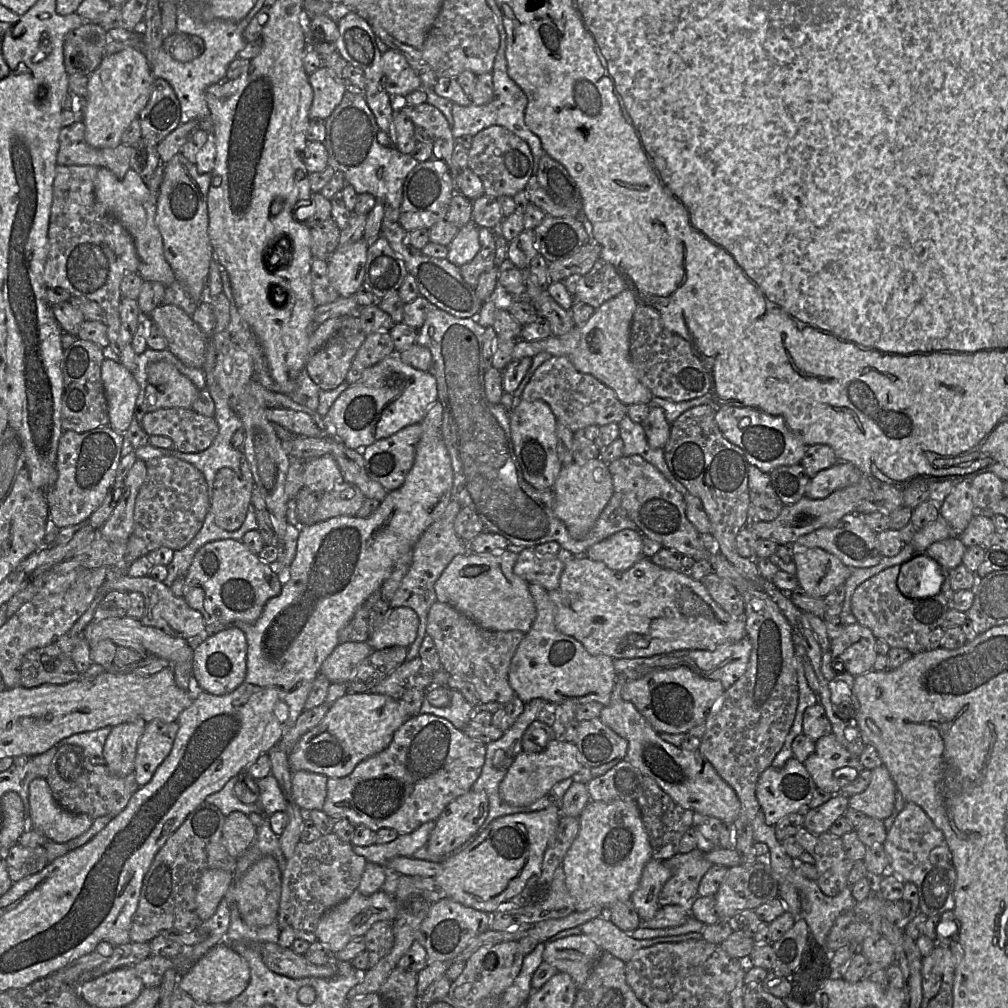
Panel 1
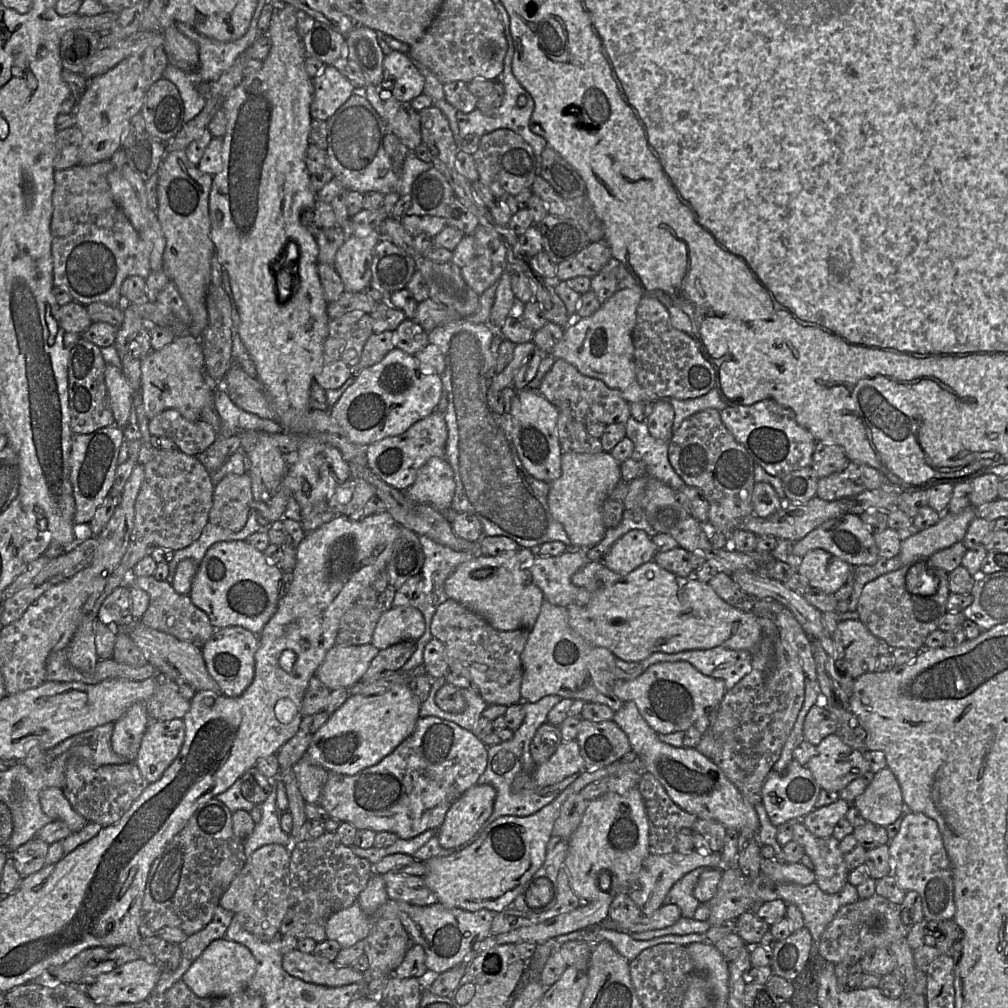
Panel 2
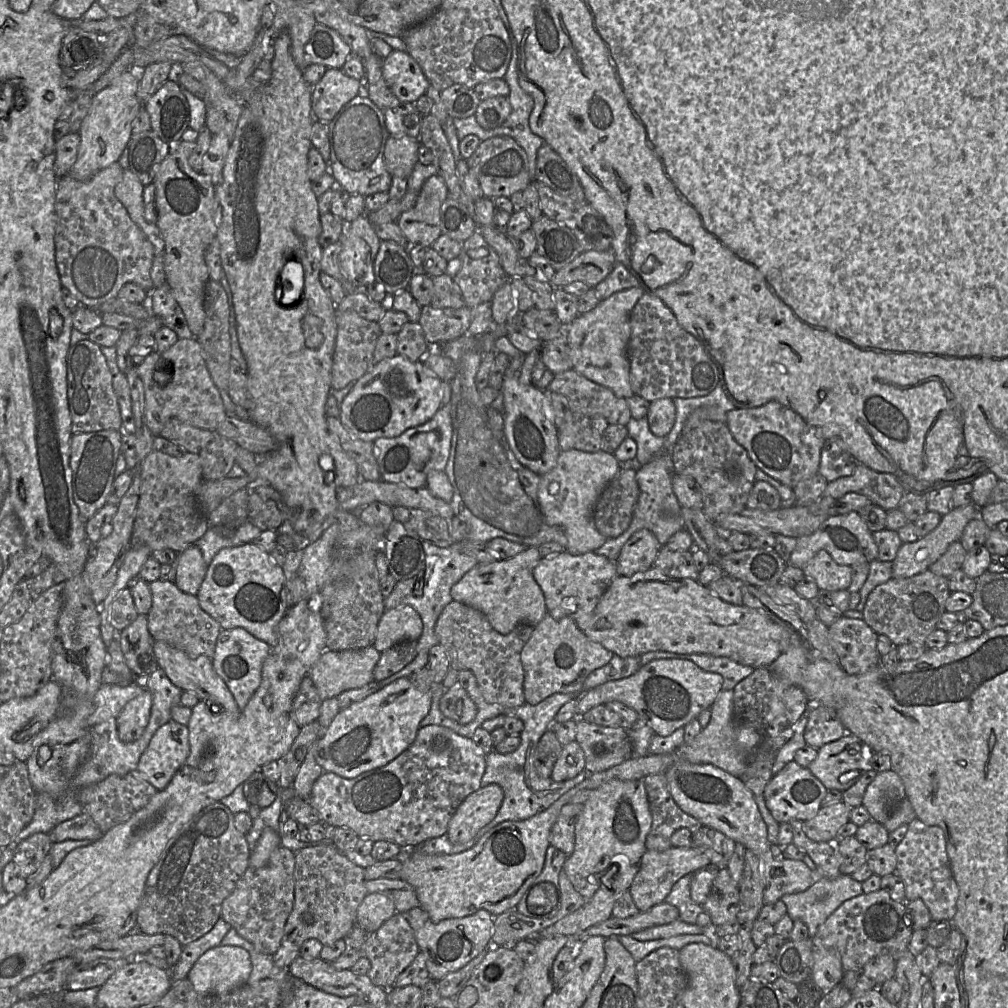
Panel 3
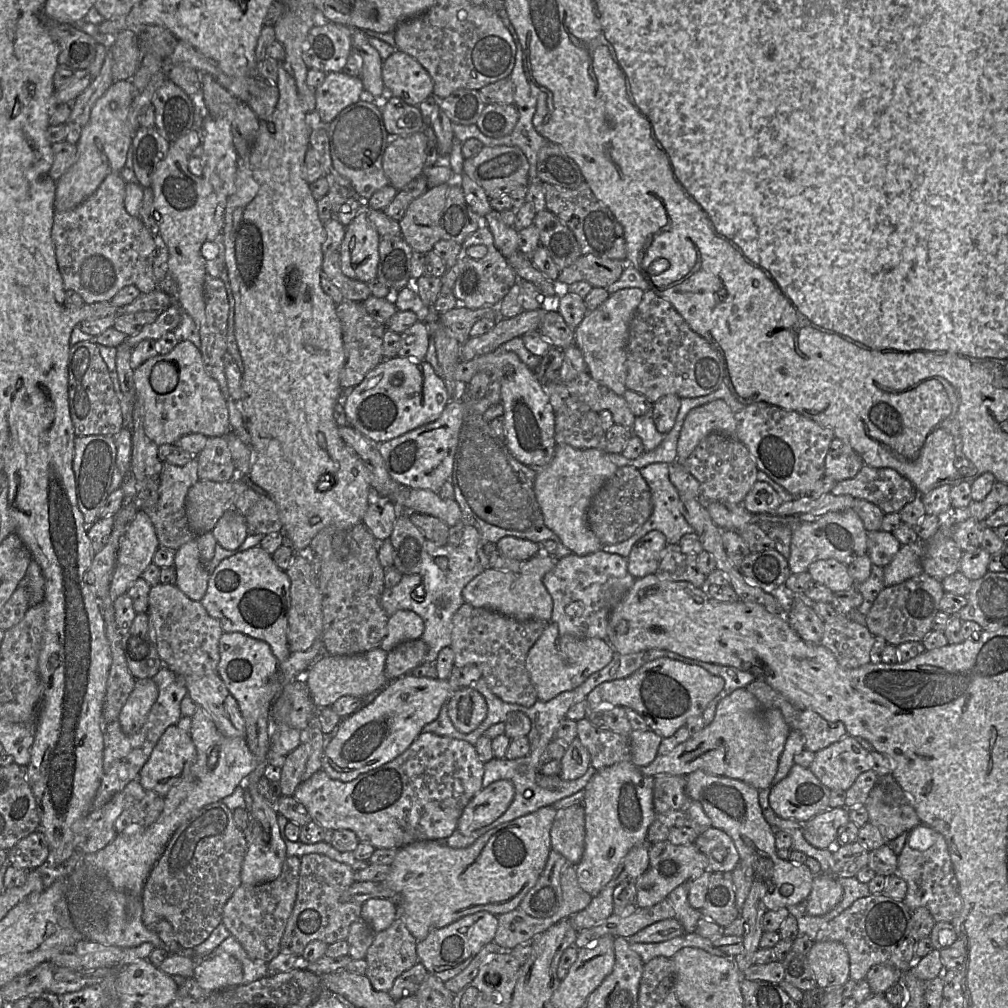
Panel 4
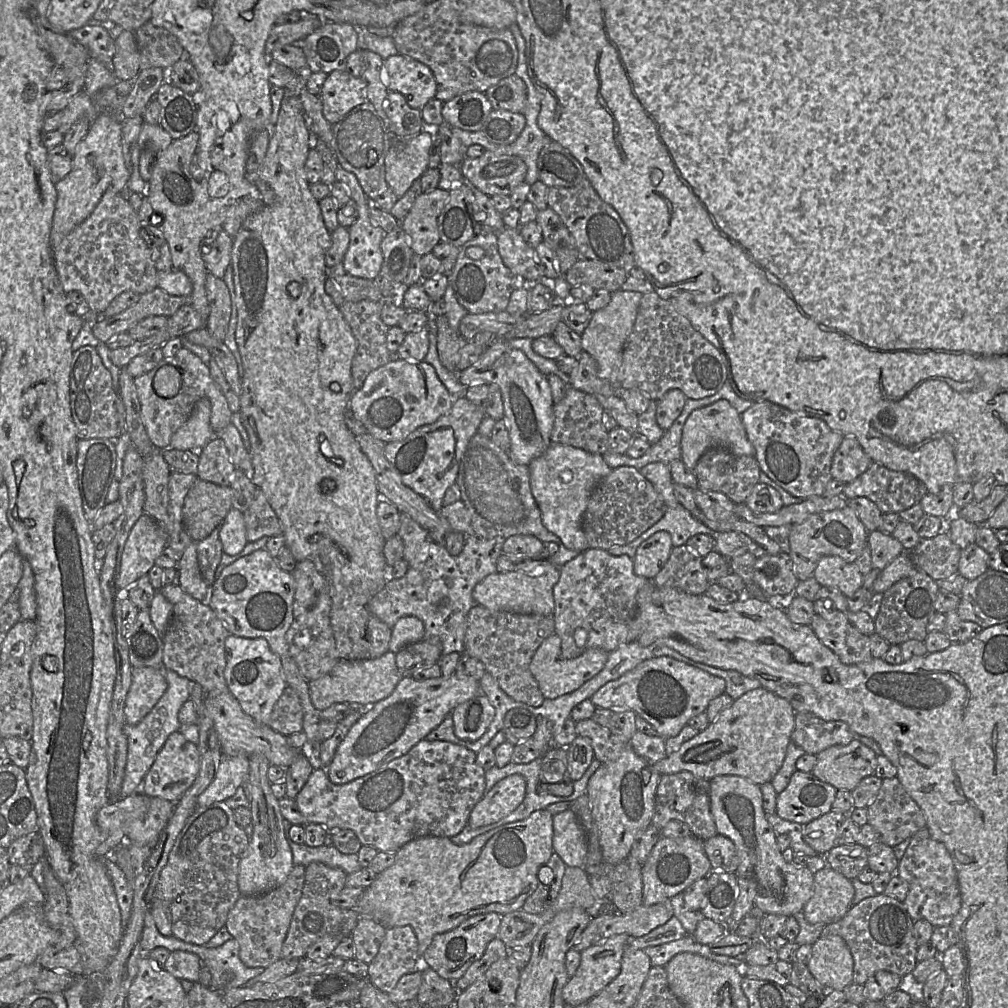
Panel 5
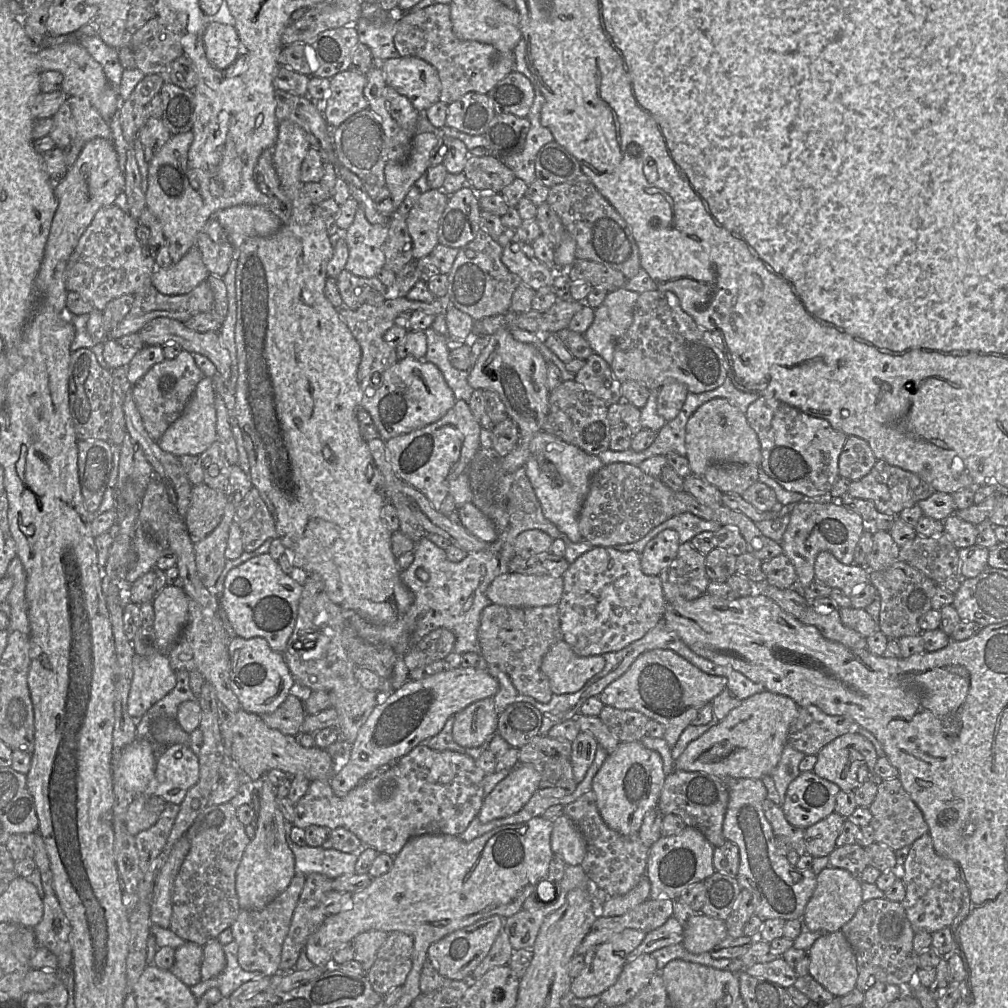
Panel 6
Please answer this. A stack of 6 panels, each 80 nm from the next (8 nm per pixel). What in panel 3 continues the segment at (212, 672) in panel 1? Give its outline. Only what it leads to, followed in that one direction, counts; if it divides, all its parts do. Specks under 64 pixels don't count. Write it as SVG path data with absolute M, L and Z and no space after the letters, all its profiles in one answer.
M244 628L221 630L212 660L213 668L222 678L235 698L240 710L243 710L262 681L262 667L271 652L271 647L251 635Z

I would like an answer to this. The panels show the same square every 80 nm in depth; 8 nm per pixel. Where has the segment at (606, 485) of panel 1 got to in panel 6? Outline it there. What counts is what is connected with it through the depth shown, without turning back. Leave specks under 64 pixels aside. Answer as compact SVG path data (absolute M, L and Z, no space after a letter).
M541 430L530 441L530 456L525 464L526 474L542 507L544 516L570 541L582 541L579 514L588 494L592 476L604 464L600 457L591 455L561 438Z

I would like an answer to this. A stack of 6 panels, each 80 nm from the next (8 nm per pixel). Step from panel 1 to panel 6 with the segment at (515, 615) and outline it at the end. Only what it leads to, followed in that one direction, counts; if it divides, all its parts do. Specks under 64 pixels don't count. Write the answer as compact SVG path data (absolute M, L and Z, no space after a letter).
M507 572L497 576L486 595L491 604L508 607L557 605L563 592L563 578Z

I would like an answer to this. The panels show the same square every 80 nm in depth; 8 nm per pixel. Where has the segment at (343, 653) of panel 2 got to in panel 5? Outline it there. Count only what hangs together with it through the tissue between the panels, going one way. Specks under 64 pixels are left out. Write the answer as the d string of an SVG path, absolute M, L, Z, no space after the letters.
M388 651L376 659L341 659L333 669L323 677L309 681L313 706L318 711L327 709L336 703L375 704L390 696L403 678L396 665L396 653Z

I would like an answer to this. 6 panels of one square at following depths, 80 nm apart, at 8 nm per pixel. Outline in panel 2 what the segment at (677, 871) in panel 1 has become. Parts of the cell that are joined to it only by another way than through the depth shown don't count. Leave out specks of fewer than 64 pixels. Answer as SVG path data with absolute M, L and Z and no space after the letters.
M696 868L679 879L666 895L664 905L675 904L680 908L682 917L694 918L701 903L694 896L693 890L704 868Z

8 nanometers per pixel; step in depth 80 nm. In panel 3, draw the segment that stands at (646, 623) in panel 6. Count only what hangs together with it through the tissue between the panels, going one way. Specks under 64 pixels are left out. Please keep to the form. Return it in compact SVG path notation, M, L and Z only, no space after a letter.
M564 550L551 557L543 557L533 568L533 577L543 591L548 613L555 619L570 617L576 625L578 617L592 615L599 600L618 576L615 561L595 552L574 555Z

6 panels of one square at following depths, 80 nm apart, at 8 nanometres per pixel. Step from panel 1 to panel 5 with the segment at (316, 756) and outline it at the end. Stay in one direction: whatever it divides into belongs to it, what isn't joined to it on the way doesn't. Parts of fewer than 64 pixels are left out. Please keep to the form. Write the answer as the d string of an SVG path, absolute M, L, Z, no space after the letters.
M452 674L426 680L403 677L390 696L375 703L350 728L326 769L329 780L334 784L347 784L405 755L436 729L454 708L480 693L479 680L470 676Z

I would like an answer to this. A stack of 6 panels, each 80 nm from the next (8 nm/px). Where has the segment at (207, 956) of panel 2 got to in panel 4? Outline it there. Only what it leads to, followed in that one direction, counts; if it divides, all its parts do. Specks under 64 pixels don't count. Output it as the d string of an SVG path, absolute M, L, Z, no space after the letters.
M229 954L204 957L196 962L193 978L207 991L232 988L242 984L242 965Z

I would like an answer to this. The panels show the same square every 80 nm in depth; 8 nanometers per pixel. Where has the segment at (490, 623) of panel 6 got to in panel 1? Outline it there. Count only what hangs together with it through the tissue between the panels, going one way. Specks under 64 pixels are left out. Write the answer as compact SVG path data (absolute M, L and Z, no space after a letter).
M434 603L427 617L427 634L433 639L442 668L450 676L471 683L481 704L497 702L505 706L516 695L509 684L511 660L525 634L520 631L491 631L480 627L473 620L446 603Z

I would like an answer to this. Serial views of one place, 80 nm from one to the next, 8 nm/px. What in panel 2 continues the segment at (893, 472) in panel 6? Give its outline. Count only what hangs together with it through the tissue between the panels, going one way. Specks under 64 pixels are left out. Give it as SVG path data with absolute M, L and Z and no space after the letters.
M850 461L842 472L818 480L816 497L824 501L834 501L887 487L892 486L880 471L866 464Z

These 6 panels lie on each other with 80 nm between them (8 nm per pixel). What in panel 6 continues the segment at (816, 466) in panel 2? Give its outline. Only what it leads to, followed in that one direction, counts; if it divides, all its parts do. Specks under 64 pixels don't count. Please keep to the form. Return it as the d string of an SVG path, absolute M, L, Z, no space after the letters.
M847 436L838 461L839 476L857 481L866 476L877 462L869 444L860 437Z

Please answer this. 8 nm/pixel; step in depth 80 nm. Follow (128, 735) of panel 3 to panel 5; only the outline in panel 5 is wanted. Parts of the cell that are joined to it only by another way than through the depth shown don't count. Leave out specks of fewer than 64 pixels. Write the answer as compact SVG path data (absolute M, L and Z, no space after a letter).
M133 668L132 683L124 707L126 724L138 724L168 688L163 669Z

